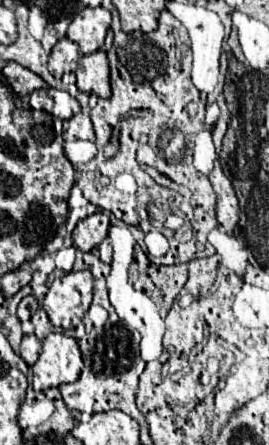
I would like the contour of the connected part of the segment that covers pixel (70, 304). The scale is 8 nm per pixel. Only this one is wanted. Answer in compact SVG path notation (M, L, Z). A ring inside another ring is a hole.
M70 271L50 285L44 297L44 311L54 327L74 329L92 303L90 271Z

